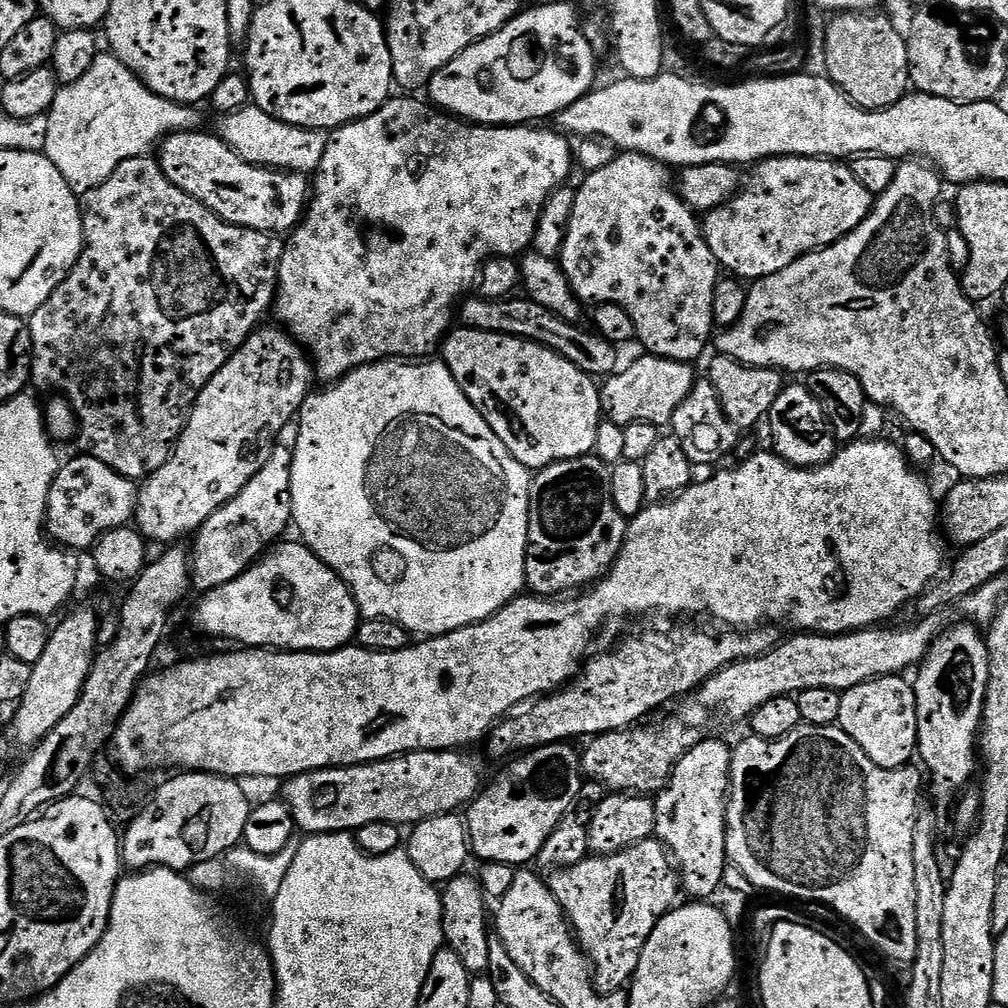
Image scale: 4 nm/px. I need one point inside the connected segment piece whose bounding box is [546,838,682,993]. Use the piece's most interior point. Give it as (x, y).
(613, 902)

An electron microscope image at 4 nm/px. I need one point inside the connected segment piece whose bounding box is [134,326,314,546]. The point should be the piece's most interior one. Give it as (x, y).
(232, 430)

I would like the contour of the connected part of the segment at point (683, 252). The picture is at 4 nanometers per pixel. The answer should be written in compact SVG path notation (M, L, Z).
M626 152L618 154L610 166L602 166L602 170L587 173L581 182L580 188L575 189L574 214L570 214L570 226L566 230L566 242L559 254L559 261L564 268L566 278L570 278L570 286L575 290L576 296L582 302L595 306L598 304L620 304L630 318L634 318L637 333L648 332L647 351L653 356L661 356L667 360L683 360L696 362L696 359L710 348L710 341L714 336L714 290L717 280L721 279L722 272L716 263L714 254L704 237L704 229L697 213L682 202L679 191L674 187L674 176L670 173L669 165L644 156L641 152Z

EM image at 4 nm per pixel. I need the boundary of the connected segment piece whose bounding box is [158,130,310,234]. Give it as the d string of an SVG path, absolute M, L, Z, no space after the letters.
M193 130L191 132L173 132L170 136L165 136L158 148L158 159L160 162L160 169L166 174L166 178L170 178L170 182L174 182L174 186L178 186L178 190L182 190L186 194L190 194L198 202L205 204L208 209L214 214L218 214L226 222L237 224L243 228L250 230L258 230L259 232L271 232L273 234L288 234L292 229L304 219L304 213L308 206L310 199L310 180L305 173L302 172L285 172L279 168L263 168L257 164L246 162L234 150L230 150L230 146L226 146L226 142L222 142L219 136L213 134L211 131Z

